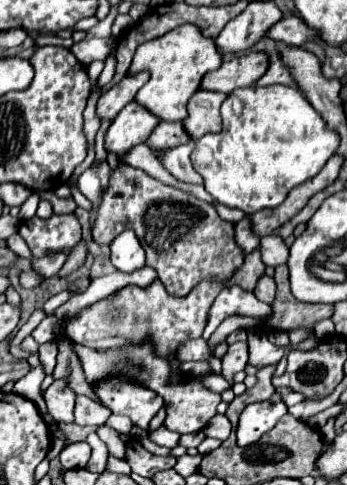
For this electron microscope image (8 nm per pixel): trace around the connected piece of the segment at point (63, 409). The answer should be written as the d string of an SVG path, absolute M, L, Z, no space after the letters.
M55 379L49 389L43 393L43 399L47 403L47 409L55 423L69 423L73 421L73 405L75 395L69 385L65 385L65 379Z

